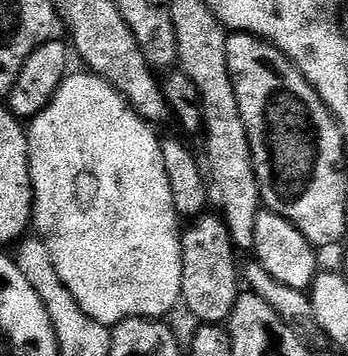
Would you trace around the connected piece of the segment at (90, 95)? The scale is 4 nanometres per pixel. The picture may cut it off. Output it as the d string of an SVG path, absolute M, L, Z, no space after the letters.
M83 74L69 75L62 86L54 94L54 98L36 116L32 117L28 134L28 157L30 158L30 174L32 175L32 222L35 235L50 250L50 258L54 258L54 270L58 270L58 278L66 282L66 290L74 294L78 306L103 324L114 326L126 318L167 317L173 307L181 303L182 278L184 277L184 253L182 251L182 228L176 225L178 213L174 206L174 198L170 194L170 178L166 178L166 166L162 162L161 137L156 137L149 122L144 120L125 102L123 96L114 91L100 76Z

